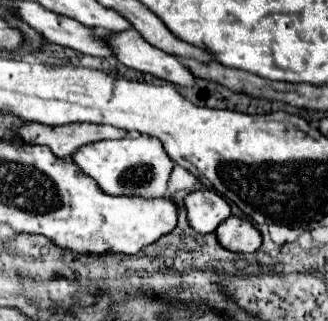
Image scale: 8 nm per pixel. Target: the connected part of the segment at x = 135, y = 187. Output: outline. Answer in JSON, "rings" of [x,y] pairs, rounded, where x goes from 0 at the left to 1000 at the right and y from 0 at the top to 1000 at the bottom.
{"rings":[[[418,424],[418,430],[369,430],[369,436],[308,436],[265,449],[259,461],[241,461],[241,474],[223,480],[223,505],[277,548],[308,592],[326,604],[387,604],[387,611],[442,611],[473,617],[497,611],[509,592],[515,542],[534,517],[534,505],[509,486],[485,436],[466,424]]]}

